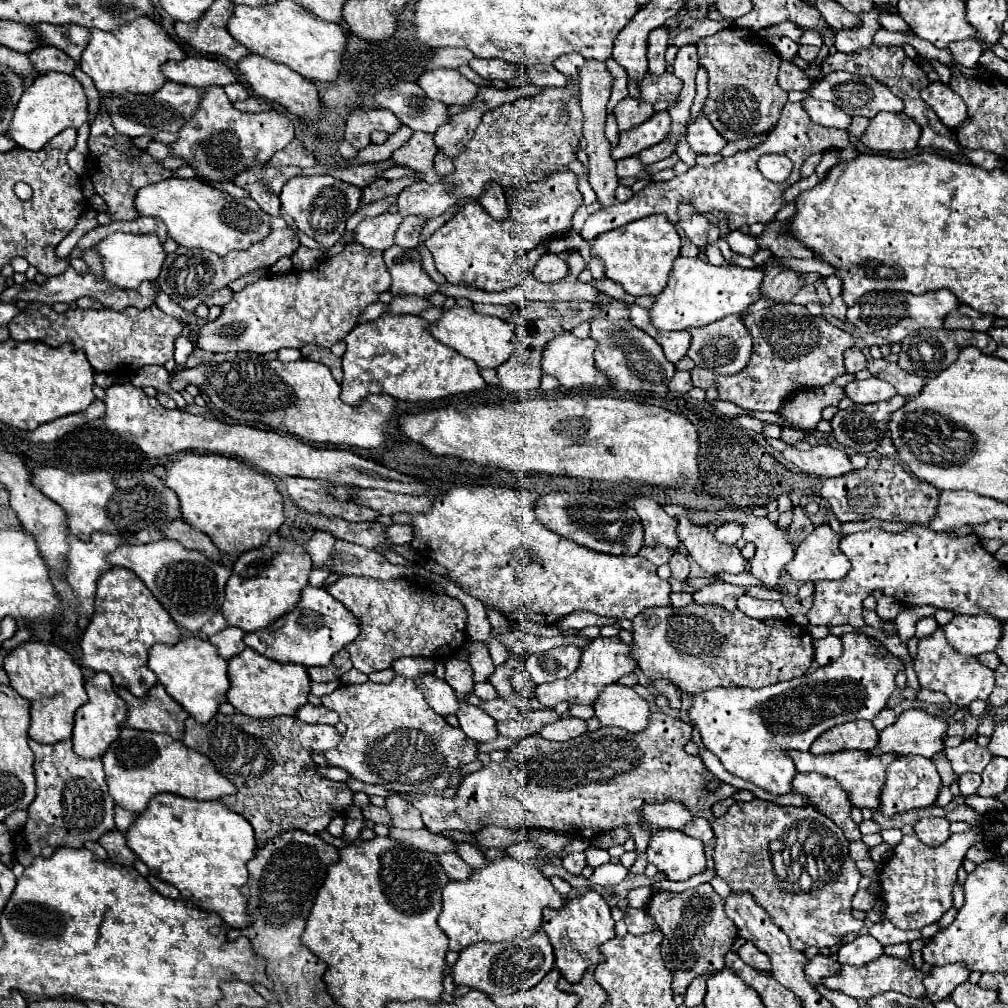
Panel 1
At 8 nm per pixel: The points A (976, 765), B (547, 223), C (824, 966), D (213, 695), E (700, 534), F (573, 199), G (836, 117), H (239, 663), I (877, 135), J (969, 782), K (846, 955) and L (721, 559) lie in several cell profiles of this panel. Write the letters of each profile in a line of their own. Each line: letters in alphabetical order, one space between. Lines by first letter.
A
B F
C
D
E L
G
H
I
J
K

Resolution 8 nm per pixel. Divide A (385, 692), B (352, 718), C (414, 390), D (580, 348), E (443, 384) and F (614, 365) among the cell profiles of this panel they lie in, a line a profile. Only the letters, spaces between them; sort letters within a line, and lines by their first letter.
A B
C E
D
F

